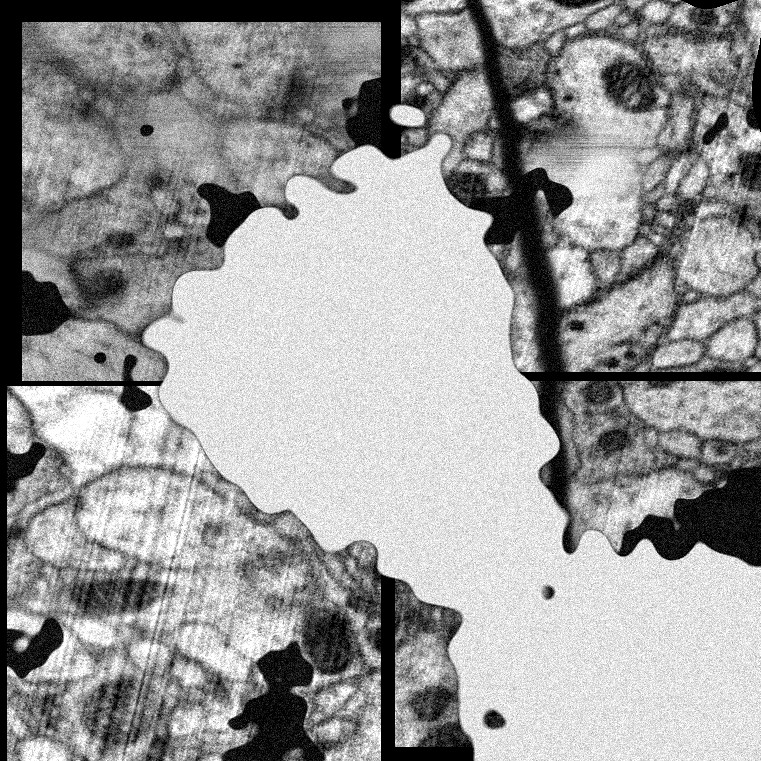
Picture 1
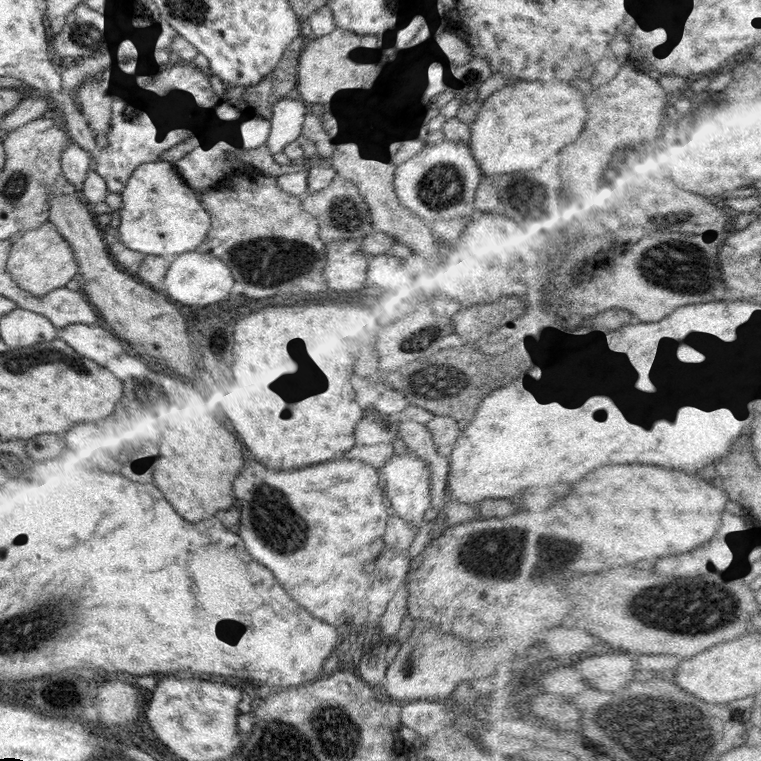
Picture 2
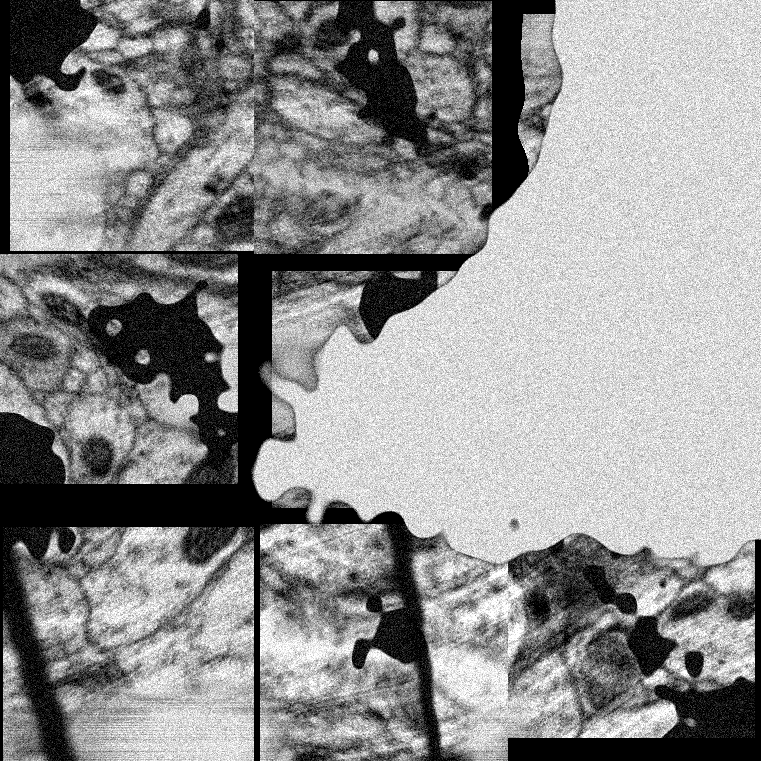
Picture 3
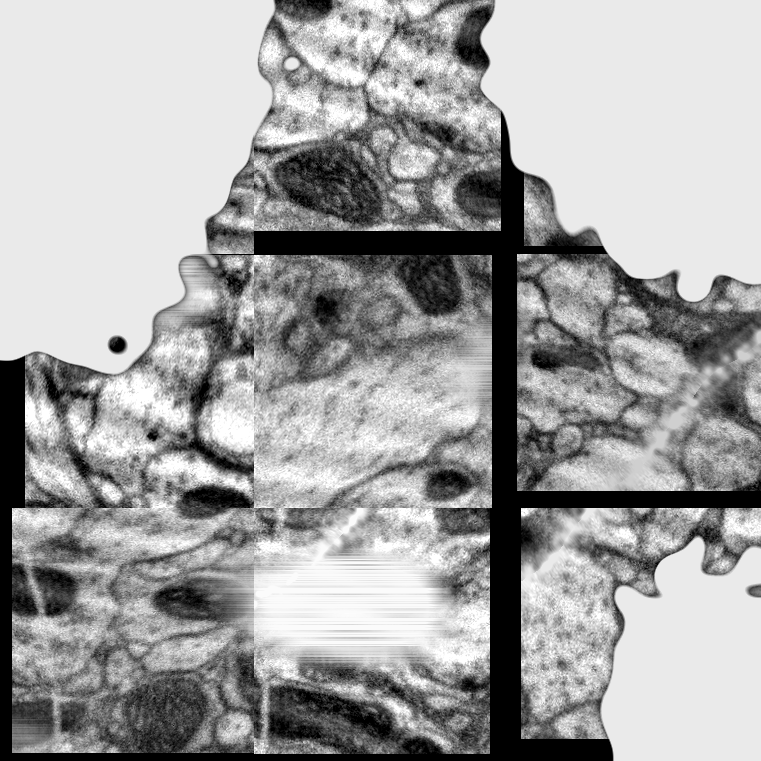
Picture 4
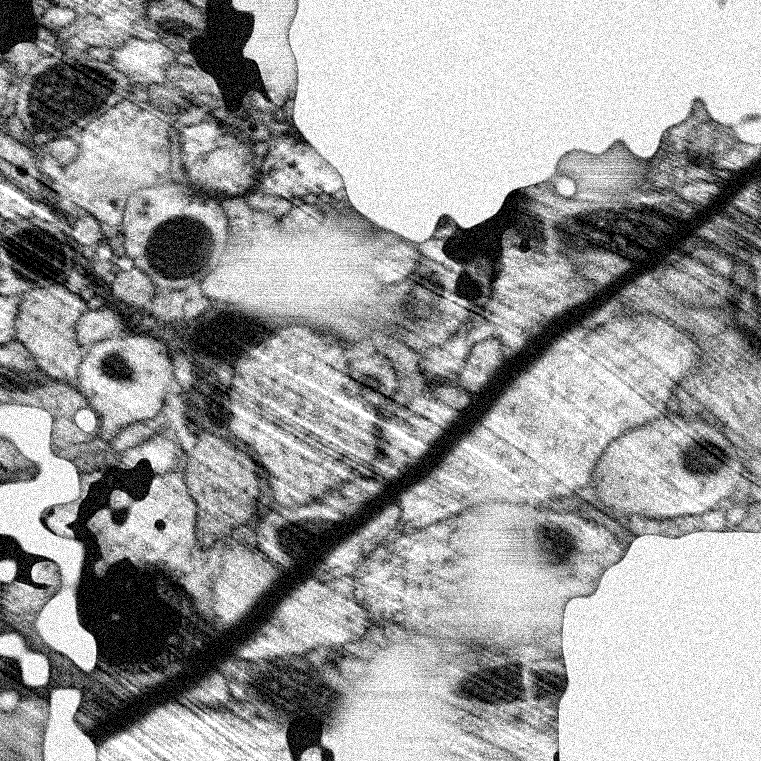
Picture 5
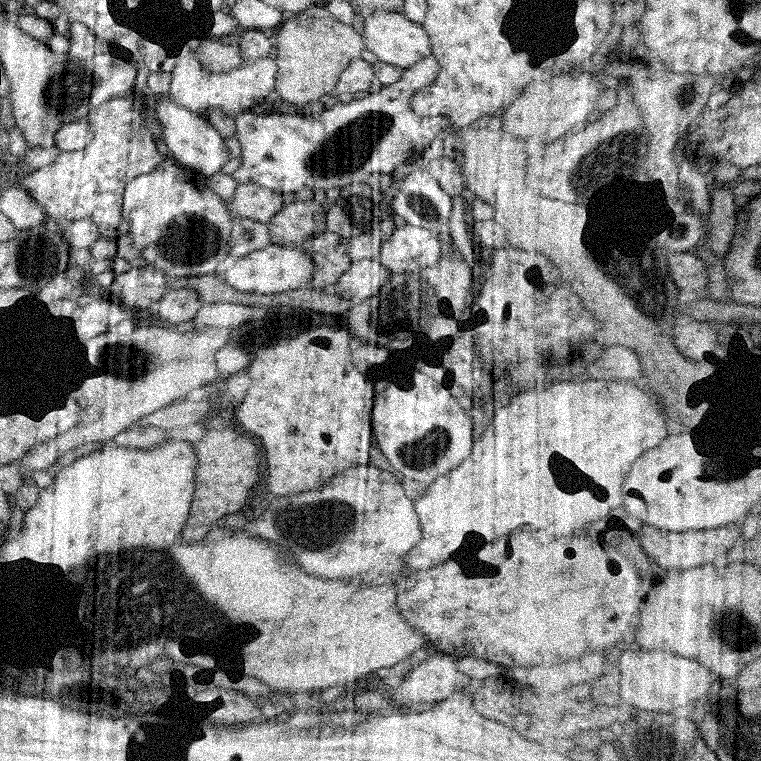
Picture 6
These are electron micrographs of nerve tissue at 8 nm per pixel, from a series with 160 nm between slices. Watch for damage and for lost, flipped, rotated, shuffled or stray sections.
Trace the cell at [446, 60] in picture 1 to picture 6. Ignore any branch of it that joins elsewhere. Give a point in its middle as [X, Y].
[310, 48]

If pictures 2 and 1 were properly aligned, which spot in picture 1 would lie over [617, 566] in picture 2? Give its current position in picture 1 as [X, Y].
[158, 563]

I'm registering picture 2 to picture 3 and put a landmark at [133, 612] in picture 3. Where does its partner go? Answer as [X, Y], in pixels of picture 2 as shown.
[342, 598]

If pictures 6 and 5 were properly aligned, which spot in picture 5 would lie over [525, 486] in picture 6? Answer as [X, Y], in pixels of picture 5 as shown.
[508, 459]

